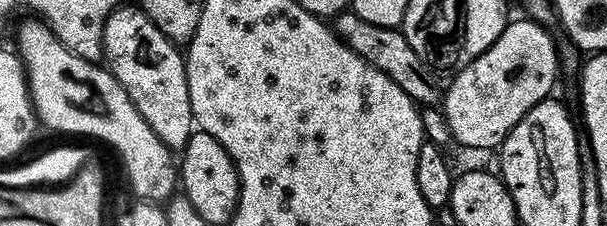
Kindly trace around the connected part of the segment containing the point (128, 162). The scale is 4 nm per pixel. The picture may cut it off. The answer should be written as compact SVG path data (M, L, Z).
M30 20L34 21L26 21L18 29L16 52L22 58L31 103L39 122L58 133L79 133L82 137L99 137L100 140L107 141L122 156L122 165L126 168L130 189L136 195L134 197L143 202L165 202L176 189L175 154L158 138L156 131L152 131L152 127L144 123L144 115L136 111L132 99L128 99L128 91L124 91L124 87L114 78L109 68L103 67L98 61L84 59L64 47L64 43L60 43L60 39L45 21Z

